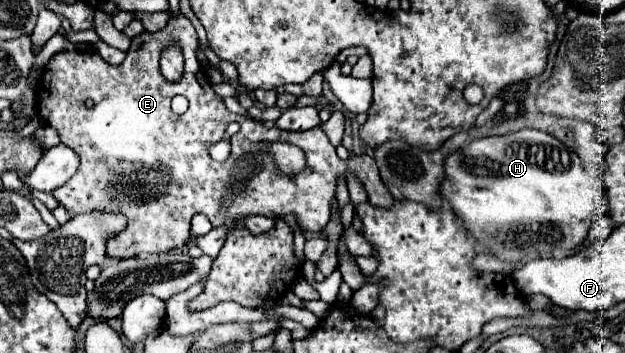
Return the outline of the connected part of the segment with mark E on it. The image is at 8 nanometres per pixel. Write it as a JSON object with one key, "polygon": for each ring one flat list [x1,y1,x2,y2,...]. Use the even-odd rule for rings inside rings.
{"polygon":[[186,16,170,18,168,26,160,32,142,32,140,36,132,38,132,46,126,52,126,60,120,66,112,66,100,58,94,50,70,50,58,52,46,64,46,72,42,74,40,82,36,84,36,106,38,116,52,126,60,142,72,148,80,156,78,172,60,188,52,192,60,206,64,206,74,218,76,214,86,212,124,212,128,218,128,226,124,232,108,238,106,242,106,256,108,258,134,258,142,254,162,254,176,248,184,248,190,238,190,220,194,214,204,214,214,228,224,226,232,218,238,216,270,216,270,218,286,218,290,214,296,216,300,228,308,232,322,232,326,222,330,220,330,202,336,196,336,176,346,176,348,170,354,170,362,180,370,204,388,208,394,204,392,194,382,184,380,174,376,170,376,162,372,156,352,156,348,162,338,158,334,146,330,144,328,136,320,126,304,132,288,132,280,128,266,128,262,122,246,116,234,114,224,106,224,100,212,90,202,64,196,58,198,50,198,34,192,22],[168,44,176,44,184,54,184,72,178,82,168,82,160,72,160,54],[182,94,188,98,190,108,186,114,178,116,170,110,170,100],[86,98,94,100,92,108,86,108],[230,122,238,122,240,130,228,138,232,152,226,162,216,162,210,158,210,146,226,140,226,126],[272,142,288,142,296,144,306,152,306,168,296,176,286,176,276,172,276,164,268,150,262,144]]}

